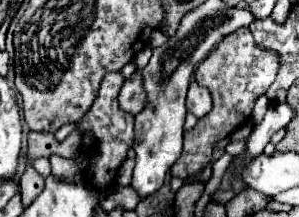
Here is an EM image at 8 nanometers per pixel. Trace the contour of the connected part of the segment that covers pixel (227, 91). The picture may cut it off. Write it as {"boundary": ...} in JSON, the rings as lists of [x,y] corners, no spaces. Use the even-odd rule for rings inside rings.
{"boundary":[[[246,27],[226,35],[212,51],[210,55],[196,67],[196,81],[212,91],[214,107],[212,111],[198,119],[194,129],[184,133],[184,149],[178,161],[172,165],[172,175],[180,179],[190,179],[204,171],[204,167],[210,163],[210,153],[214,145],[222,139],[226,139],[234,129],[242,127],[250,121],[254,103],[260,95],[266,93],[266,89],[272,85],[274,75],[278,73],[278,57],[274,53],[262,51],[256,47],[250,31]]]}

